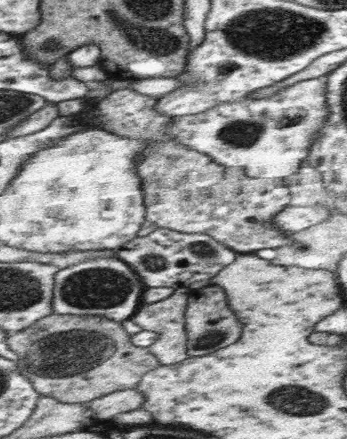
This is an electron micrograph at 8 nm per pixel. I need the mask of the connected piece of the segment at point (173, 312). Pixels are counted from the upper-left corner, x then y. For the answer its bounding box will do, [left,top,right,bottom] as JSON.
[129,287,191,365]

